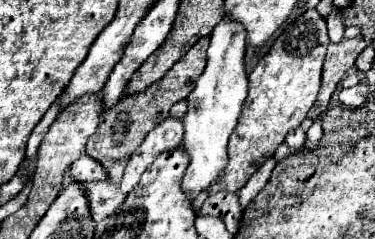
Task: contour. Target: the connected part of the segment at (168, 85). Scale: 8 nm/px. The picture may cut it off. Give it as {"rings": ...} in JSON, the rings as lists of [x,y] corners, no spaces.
{"rings":[[[202,37],[196,45],[190,47],[190,51],[160,81],[152,83],[142,93],[122,97],[116,107],[112,107],[110,111],[106,109],[102,113],[102,123],[100,123],[98,131],[88,139],[86,155],[104,165],[104,169],[108,171],[108,177],[114,185],[118,185],[122,181],[124,169],[126,169],[132,153],[142,145],[144,137],[168,117],[168,111],[172,109],[174,103],[188,97],[188,93],[194,89],[196,79],[202,75],[202,71],[206,67],[208,45],[210,45],[210,37]]]}

